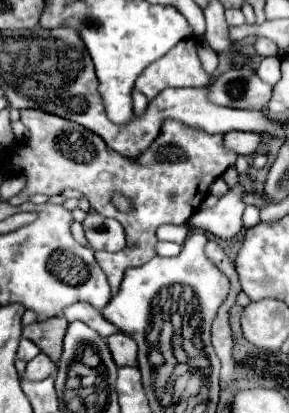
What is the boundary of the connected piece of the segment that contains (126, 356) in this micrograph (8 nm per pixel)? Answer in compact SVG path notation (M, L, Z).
M116 332L108 336L106 342L108 348L112 350L112 358L116 366L136 366L136 342L130 336Z

